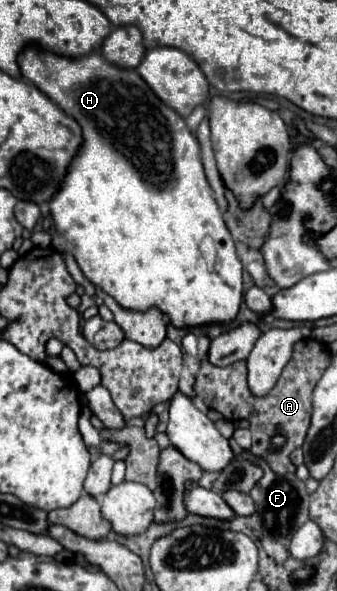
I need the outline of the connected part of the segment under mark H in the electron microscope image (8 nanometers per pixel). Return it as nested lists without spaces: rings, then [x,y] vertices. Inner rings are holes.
[[[29,47],[27,51],[23,51],[19,55],[19,67],[21,67],[23,77],[33,81],[49,99],[53,99],[63,111],[67,111],[83,127],[83,137],[85,137],[83,147],[79,149],[79,155],[75,155],[75,159],[71,161],[71,171],[67,173],[67,179],[63,179],[63,187],[61,187],[59,195],[55,195],[55,199],[51,199],[51,203],[49,203],[55,232],[57,235],[62,236],[61,241],[66,245],[66,250],[75,257],[75,261],[81,267],[83,275],[93,285],[97,285],[107,295],[111,295],[123,309],[147,311],[151,307],[157,307],[163,315],[169,317],[171,325],[175,325],[177,329],[197,327],[197,325],[211,325],[211,323],[229,325],[231,321],[235,321],[235,317],[239,313],[241,299],[243,299],[243,265],[241,265],[241,261],[239,261],[239,257],[235,253],[235,243],[231,239],[231,233],[229,233],[229,229],[227,229],[227,225],[223,221],[223,215],[221,215],[221,211],[219,211],[219,207],[217,207],[217,203],[213,199],[211,187],[209,187],[209,183],[205,179],[205,171],[203,171],[203,165],[201,165],[199,143],[193,137],[193,133],[189,131],[189,127],[185,125],[185,121],[171,107],[167,107],[151,91],[151,87],[147,87],[147,83],[139,77],[139,73],[135,69],[121,69],[121,67],[115,67],[115,65],[107,63],[99,55],[99,51],[93,51],[91,55],[85,55],[85,57],[79,57],[79,59],[67,59],[67,57],[59,57],[59,55],[47,53],[47,51],[37,51],[37,47]],[[207,235],[215,241],[215,247],[217,247],[217,263],[215,263],[213,271],[207,269],[207,263],[205,263],[205,259],[201,255],[201,249],[199,249],[199,243]]]

